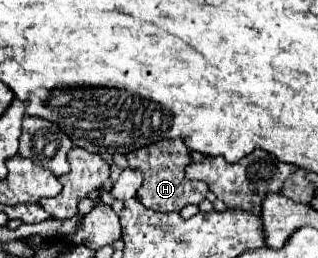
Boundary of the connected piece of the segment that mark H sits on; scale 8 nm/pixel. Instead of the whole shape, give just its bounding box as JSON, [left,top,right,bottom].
[127,139,209,211]

